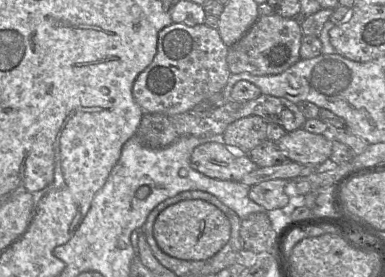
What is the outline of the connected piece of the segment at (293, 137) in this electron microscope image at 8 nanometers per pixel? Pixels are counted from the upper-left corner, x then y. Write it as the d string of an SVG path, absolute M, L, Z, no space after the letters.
M303 128L287 132L276 143L290 161L304 166L326 166L332 153L330 136Z

